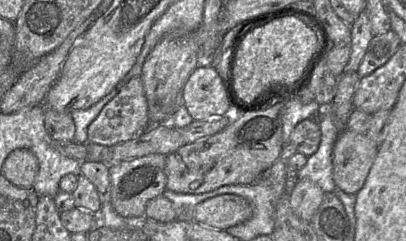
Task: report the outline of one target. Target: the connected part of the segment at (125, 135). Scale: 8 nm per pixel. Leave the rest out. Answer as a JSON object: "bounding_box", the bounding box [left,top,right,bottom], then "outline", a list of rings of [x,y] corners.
{"bounding_box":[88,76,150,147],"outline":[[[134,76],[119,87],[118,93],[103,107],[98,116],[88,126],[88,142],[111,147],[134,139],[150,126],[148,101],[145,96],[141,76]]]}

